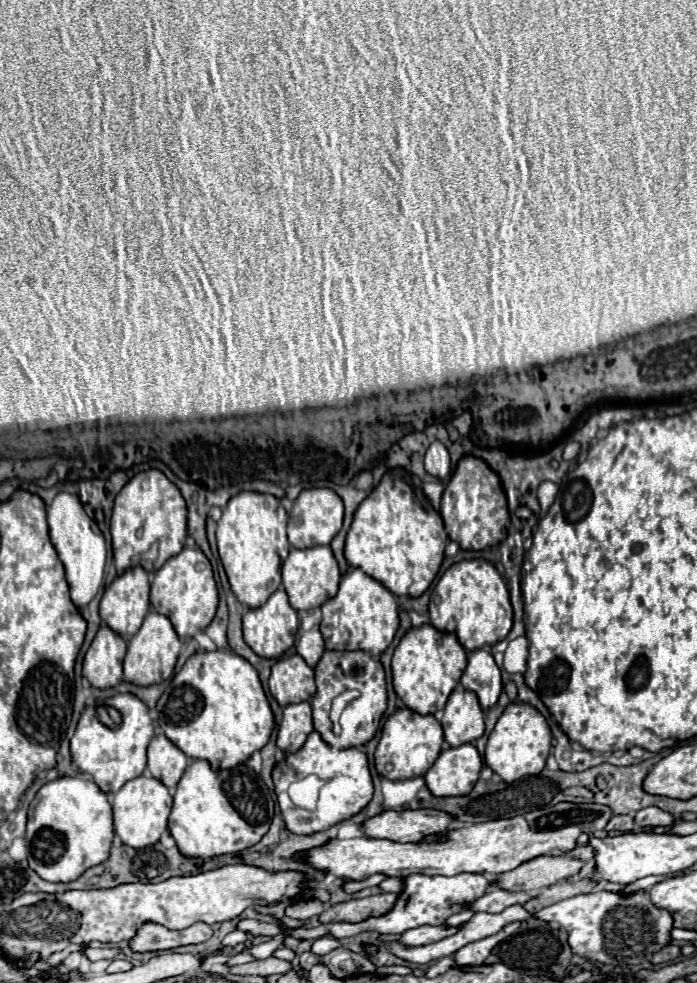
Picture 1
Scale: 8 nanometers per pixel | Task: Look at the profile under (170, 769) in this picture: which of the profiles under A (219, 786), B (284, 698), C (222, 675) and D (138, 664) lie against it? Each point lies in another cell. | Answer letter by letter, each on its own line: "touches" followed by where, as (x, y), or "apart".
A: touches (181, 776)
B: apart
C: touches (175, 745)
D: apart

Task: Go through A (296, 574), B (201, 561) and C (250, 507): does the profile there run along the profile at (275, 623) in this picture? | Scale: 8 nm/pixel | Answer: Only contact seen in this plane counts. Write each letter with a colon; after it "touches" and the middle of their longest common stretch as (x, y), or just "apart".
A: touches (288, 600)
B: apart
C: touches (264, 601)

